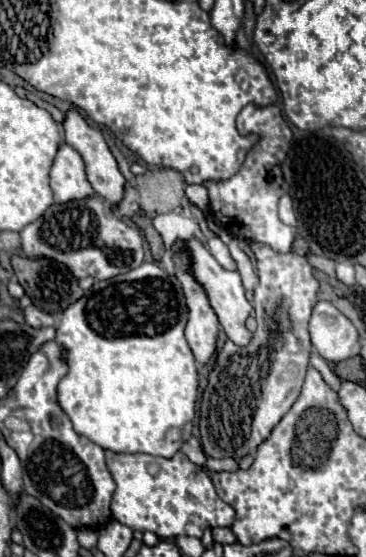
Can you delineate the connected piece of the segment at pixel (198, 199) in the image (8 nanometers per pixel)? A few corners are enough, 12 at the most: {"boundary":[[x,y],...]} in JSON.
{"boundary":[[187,185],[187,199],[209,213],[209,193],[203,185]]}

